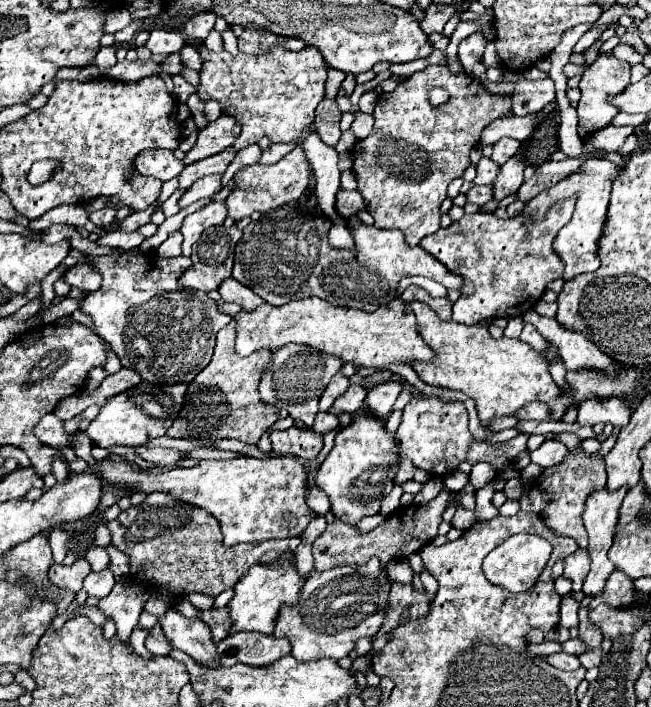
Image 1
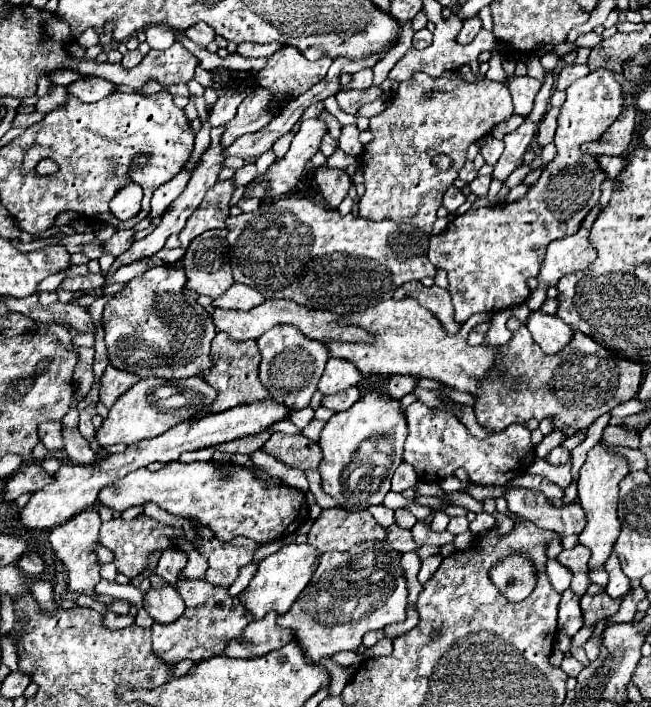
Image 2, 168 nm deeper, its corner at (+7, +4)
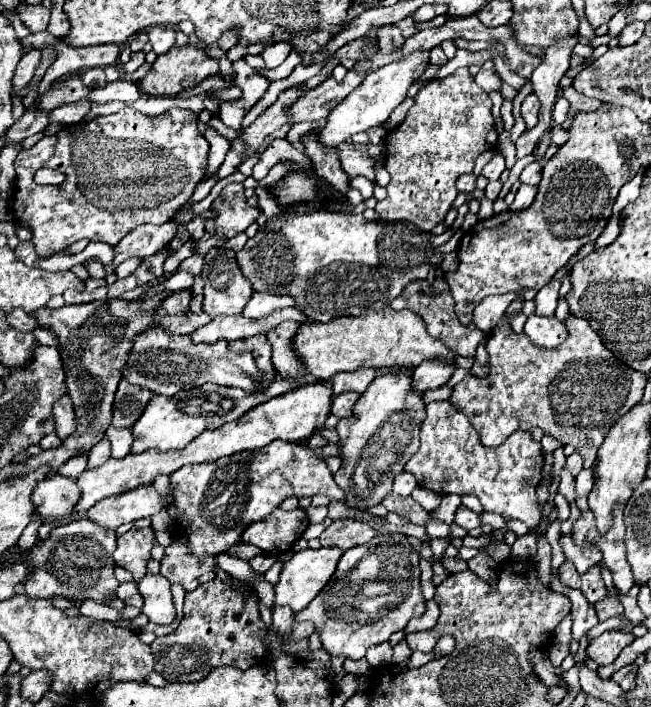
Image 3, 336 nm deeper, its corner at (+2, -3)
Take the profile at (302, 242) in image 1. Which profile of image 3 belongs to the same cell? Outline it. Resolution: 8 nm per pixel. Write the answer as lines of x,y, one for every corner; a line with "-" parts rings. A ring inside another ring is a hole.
304,212
290,218
270,218
258,228
254,238
248,238
246,246
236,254
236,260
256,292
288,294
312,322
330,322
338,316
358,316
366,310
382,310
402,294
412,280
426,280
430,256
436,252
434,248
448,242
450,236
452,230
442,236
432,234
430,238
428,232
422,232
404,220
392,222
390,226
368,222
362,214

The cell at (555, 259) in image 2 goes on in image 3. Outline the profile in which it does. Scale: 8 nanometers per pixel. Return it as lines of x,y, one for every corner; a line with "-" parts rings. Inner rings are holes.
552,278
544,288
538,290
534,304
536,304
536,314
538,316
554,316
556,302
558,302
558,290
560,290
560,280

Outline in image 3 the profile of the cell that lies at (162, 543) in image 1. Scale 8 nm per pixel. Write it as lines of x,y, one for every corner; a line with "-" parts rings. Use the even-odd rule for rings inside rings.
132,528
124,536
118,538
118,548
114,552
114,560
118,566
128,570
134,576
134,584
146,576
146,564
150,560
150,550
156,546
154,528

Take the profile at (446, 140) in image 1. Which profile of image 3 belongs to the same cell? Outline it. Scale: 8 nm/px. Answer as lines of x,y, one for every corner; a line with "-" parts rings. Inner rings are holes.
458,68
454,74
438,80
426,82
416,98
414,106
408,110
406,120
388,132
386,136
386,160
384,168
390,174
390,182
386,186
388,196
376,204
376,222
392,222
392,220
408,220
416,224
420,230
430,232
436,224
446,218
452,202
458,196
456,180
460,174
472,172
474,158
486,150
494,150
498,144
498,132
492,120
492,100
488,94
478,88
468,68

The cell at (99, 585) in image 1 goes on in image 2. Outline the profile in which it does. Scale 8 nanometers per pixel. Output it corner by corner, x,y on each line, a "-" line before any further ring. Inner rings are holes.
87,509
87,511
77,513
77,517
69,519
67,523
55,527
49,535
49,543
55,551
55,555
67,567
69,591
87,591
87,589
93,589
101,581
101,575
99,575
101,565
99,565
97,555
95,555
95,547
99,545
99,527
101,527
99,511

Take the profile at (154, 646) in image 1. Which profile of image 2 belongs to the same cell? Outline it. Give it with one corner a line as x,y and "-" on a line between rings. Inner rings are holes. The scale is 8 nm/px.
181,579
176,589
185,601
185,613
169,625
153,625
153,653
167,665
177,665
183,659
199,663
215,655
221,655
229,641
241,639
241,631
245,629
247,621
253,621
253,617
249,617
249,611
241,605
239,597
231,597
227,587
209,585
207,581

